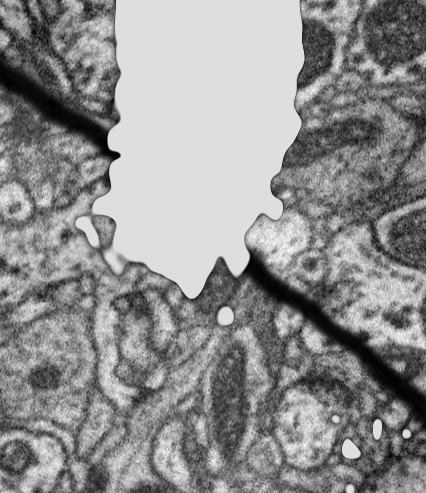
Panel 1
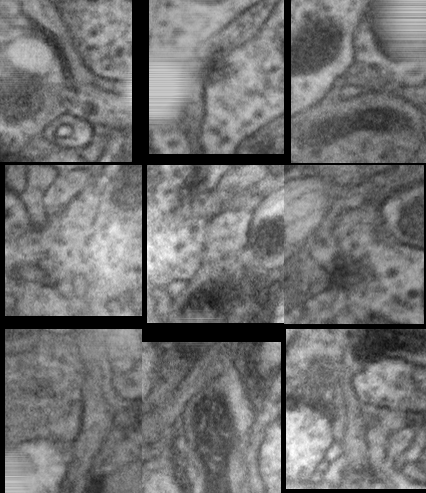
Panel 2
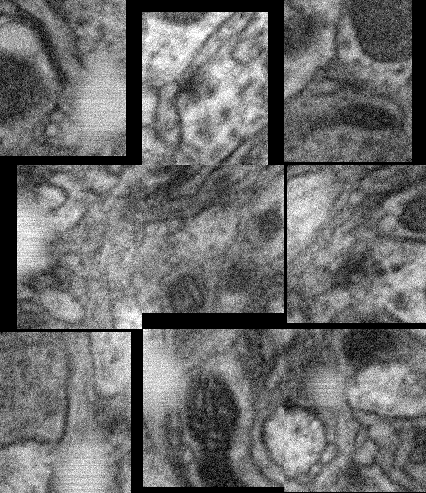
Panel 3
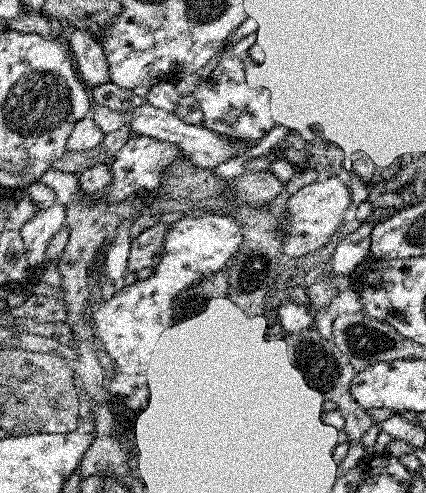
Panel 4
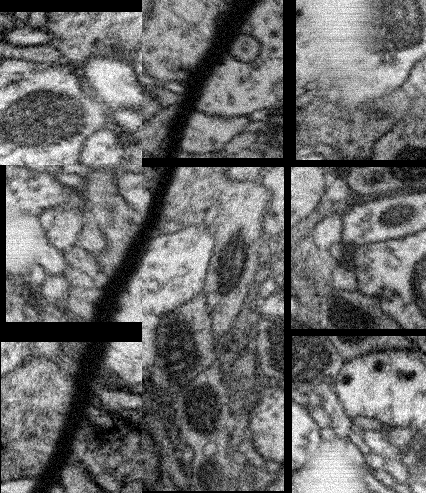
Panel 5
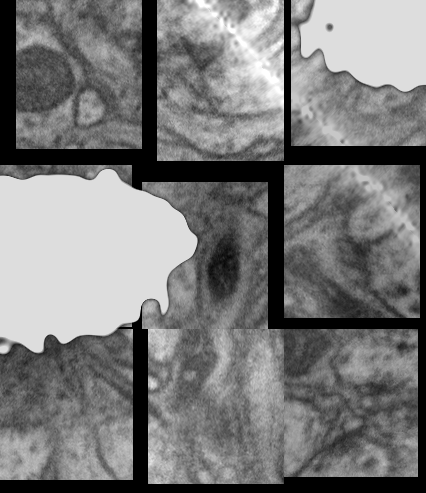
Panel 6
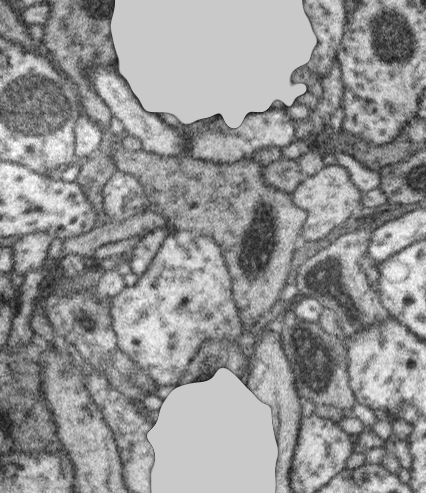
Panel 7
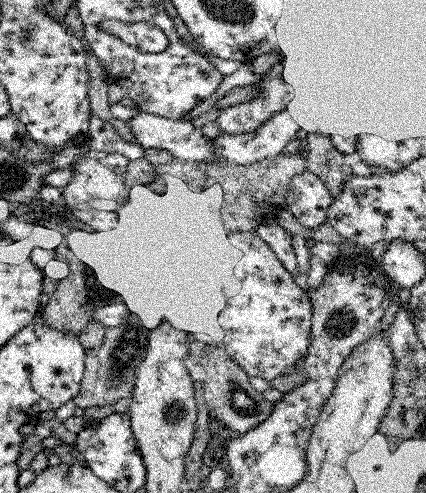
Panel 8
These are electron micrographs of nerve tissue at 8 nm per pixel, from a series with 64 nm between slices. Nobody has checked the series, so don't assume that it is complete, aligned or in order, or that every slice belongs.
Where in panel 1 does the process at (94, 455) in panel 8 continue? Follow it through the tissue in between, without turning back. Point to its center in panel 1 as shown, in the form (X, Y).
(311, 414)

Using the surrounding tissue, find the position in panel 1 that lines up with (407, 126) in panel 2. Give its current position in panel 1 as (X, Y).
(393, 140)

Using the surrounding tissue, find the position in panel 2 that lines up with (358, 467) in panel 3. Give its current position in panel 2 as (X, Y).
(369, 461)

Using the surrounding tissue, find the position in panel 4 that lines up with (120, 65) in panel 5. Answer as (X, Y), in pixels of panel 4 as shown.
(99, 54)

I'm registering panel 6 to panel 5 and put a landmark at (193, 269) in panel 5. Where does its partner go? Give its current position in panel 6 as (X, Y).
(186, 276)

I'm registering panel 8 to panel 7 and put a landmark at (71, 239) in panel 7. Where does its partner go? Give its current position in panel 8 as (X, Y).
(360, 241)

